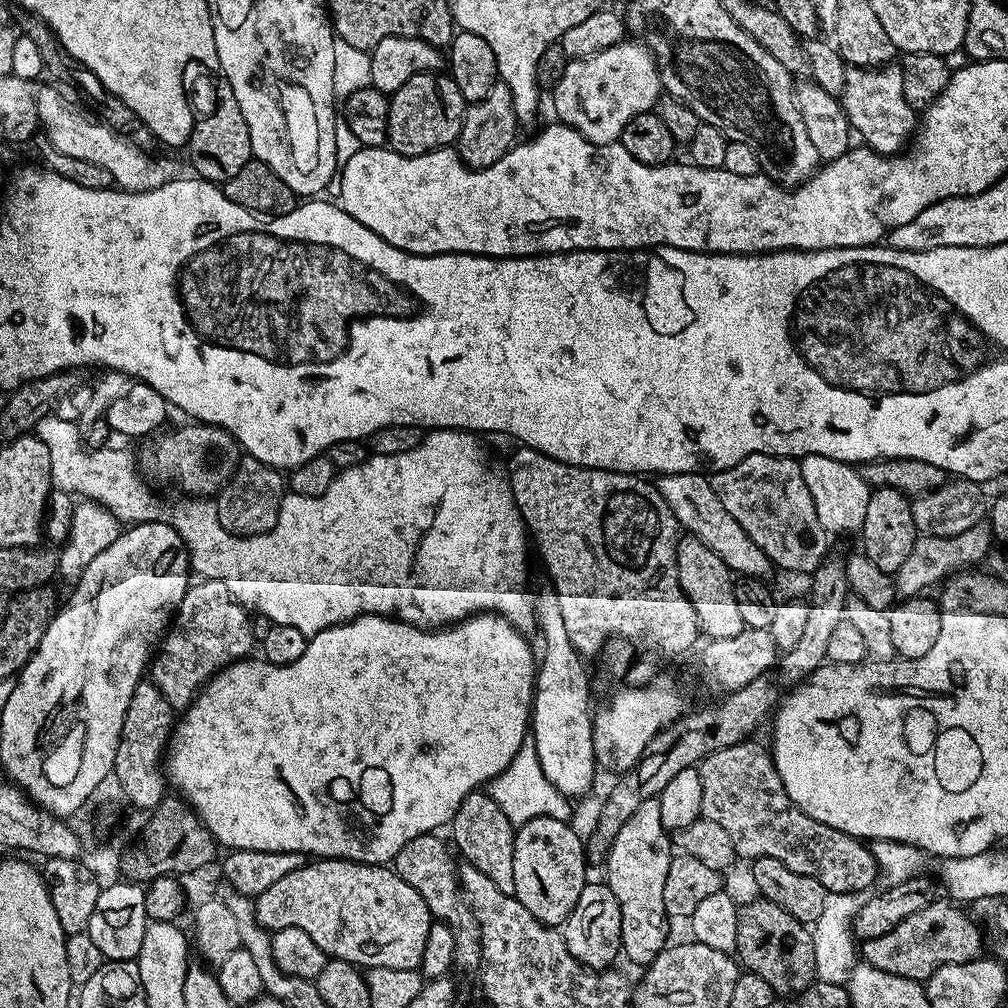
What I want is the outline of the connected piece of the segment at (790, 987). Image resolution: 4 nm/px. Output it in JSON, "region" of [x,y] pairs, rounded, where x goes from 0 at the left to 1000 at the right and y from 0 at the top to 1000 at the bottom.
{"region":[[[757,891],[751,894],[739,901],[737,898],[730,906],[732,931],[729,947],[743,965],[762,974],[771,989],[788,989],[811,971],[806,926],[771,896]]]}

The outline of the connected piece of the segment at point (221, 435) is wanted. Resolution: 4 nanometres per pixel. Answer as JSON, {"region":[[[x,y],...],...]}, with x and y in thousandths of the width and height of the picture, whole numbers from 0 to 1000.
{"region":[[[190,419],[169,429],[136,447],[136,463],[148,477],[177,480],[190,492],[210,492],[221,484],[234,467],[238,444],[234,437],[217,422]]]}

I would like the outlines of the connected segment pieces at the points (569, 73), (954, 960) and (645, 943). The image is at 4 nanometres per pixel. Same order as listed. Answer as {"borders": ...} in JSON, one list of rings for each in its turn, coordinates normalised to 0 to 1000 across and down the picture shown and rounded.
{"borders":[[[[616,42],[576,60],[564,59],[552,86],[547,88],[551,118],[573,129],[590,143],[612,142],[625,117],[650,108],[657,94],[655,74],[647,53],[638,43]]],[[[925,893],[917,902],[892,915],[882,926],[856,934],[856,955],[879,962],[879,966],[917,974],[935,958],[957,956],[969,951],[977,929],[973,918],[951,896],[937,893]]],[[[654,793],[642,794],[625,808],[617,823],[607,832],[601,850],[603,882],[613,891],[613,903],[617,907],[618,947],[631,956],[642,958],[664,936],[665,910],[658,895],[661,869],[669,848],[669,838],[664,822],[657,819],[657,800]]]]}

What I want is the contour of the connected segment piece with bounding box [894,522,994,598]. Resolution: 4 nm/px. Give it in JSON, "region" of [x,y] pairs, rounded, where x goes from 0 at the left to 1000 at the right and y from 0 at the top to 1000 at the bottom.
{"region":[[[976,518],[962,522],[962,526],[954,526],[954,530],[949,532],[910,531],[899,558],[895,558],[895,562],[887,568],[890,588],[897,593],[920,588],[920,583],[927,582],[929,578],[932,580],[945,569],[961,562],[971,561],[968,559],[972,555],[973,559],[985,547],[984,540],[986,541],[984,525]]]}

